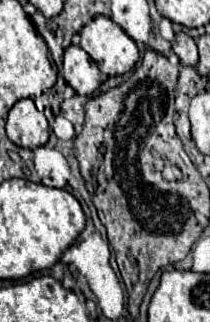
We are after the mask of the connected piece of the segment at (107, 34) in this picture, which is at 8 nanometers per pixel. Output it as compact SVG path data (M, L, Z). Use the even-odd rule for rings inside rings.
M95 16L83 26L81 48L107 76L127 74L139 60L137 44L107 16Z

